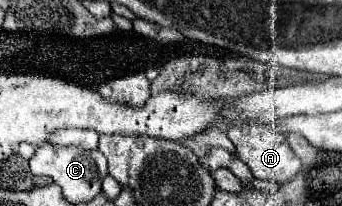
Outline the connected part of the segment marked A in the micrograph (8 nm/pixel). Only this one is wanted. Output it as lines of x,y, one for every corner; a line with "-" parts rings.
249,124
249,126
241,126
241,128
229,128
225,134
235,144
237,156
249,166
251,174
259,180
271,180
275,184
287,184
301,170
301,160
297,158
297,154
289,146
287,138
269,126

